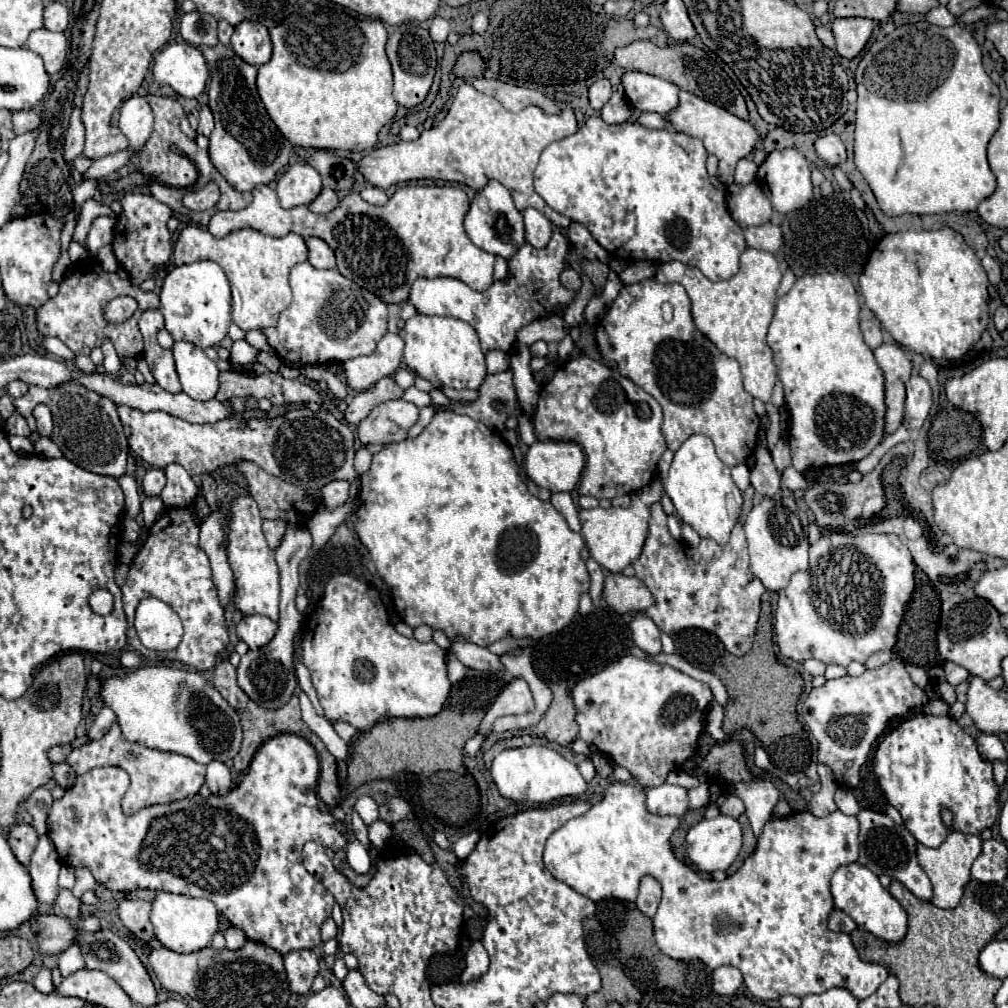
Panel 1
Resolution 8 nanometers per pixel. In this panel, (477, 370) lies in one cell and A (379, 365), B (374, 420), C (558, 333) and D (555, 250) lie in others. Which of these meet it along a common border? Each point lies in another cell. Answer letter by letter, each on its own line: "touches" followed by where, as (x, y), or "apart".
A: touches (403, 347)
B: apart
C: apart
D: touches (462, 320)

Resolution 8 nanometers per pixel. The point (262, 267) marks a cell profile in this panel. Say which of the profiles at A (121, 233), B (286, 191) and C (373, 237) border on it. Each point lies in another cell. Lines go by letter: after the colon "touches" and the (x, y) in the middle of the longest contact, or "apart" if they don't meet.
A: touches (171, 254)
B: apart
C: touches (256, 230)

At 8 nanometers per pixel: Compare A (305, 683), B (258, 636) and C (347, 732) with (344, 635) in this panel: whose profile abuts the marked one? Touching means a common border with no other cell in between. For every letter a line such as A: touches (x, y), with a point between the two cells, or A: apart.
A: touches (314, 687)
B: apart
C: touches (348, 724)

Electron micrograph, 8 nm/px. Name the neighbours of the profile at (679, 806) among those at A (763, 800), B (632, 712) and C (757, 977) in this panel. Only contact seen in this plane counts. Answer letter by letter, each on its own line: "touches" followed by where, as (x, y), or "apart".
A: apart
B: touches (655, 786)
C: touches (655, 812)

